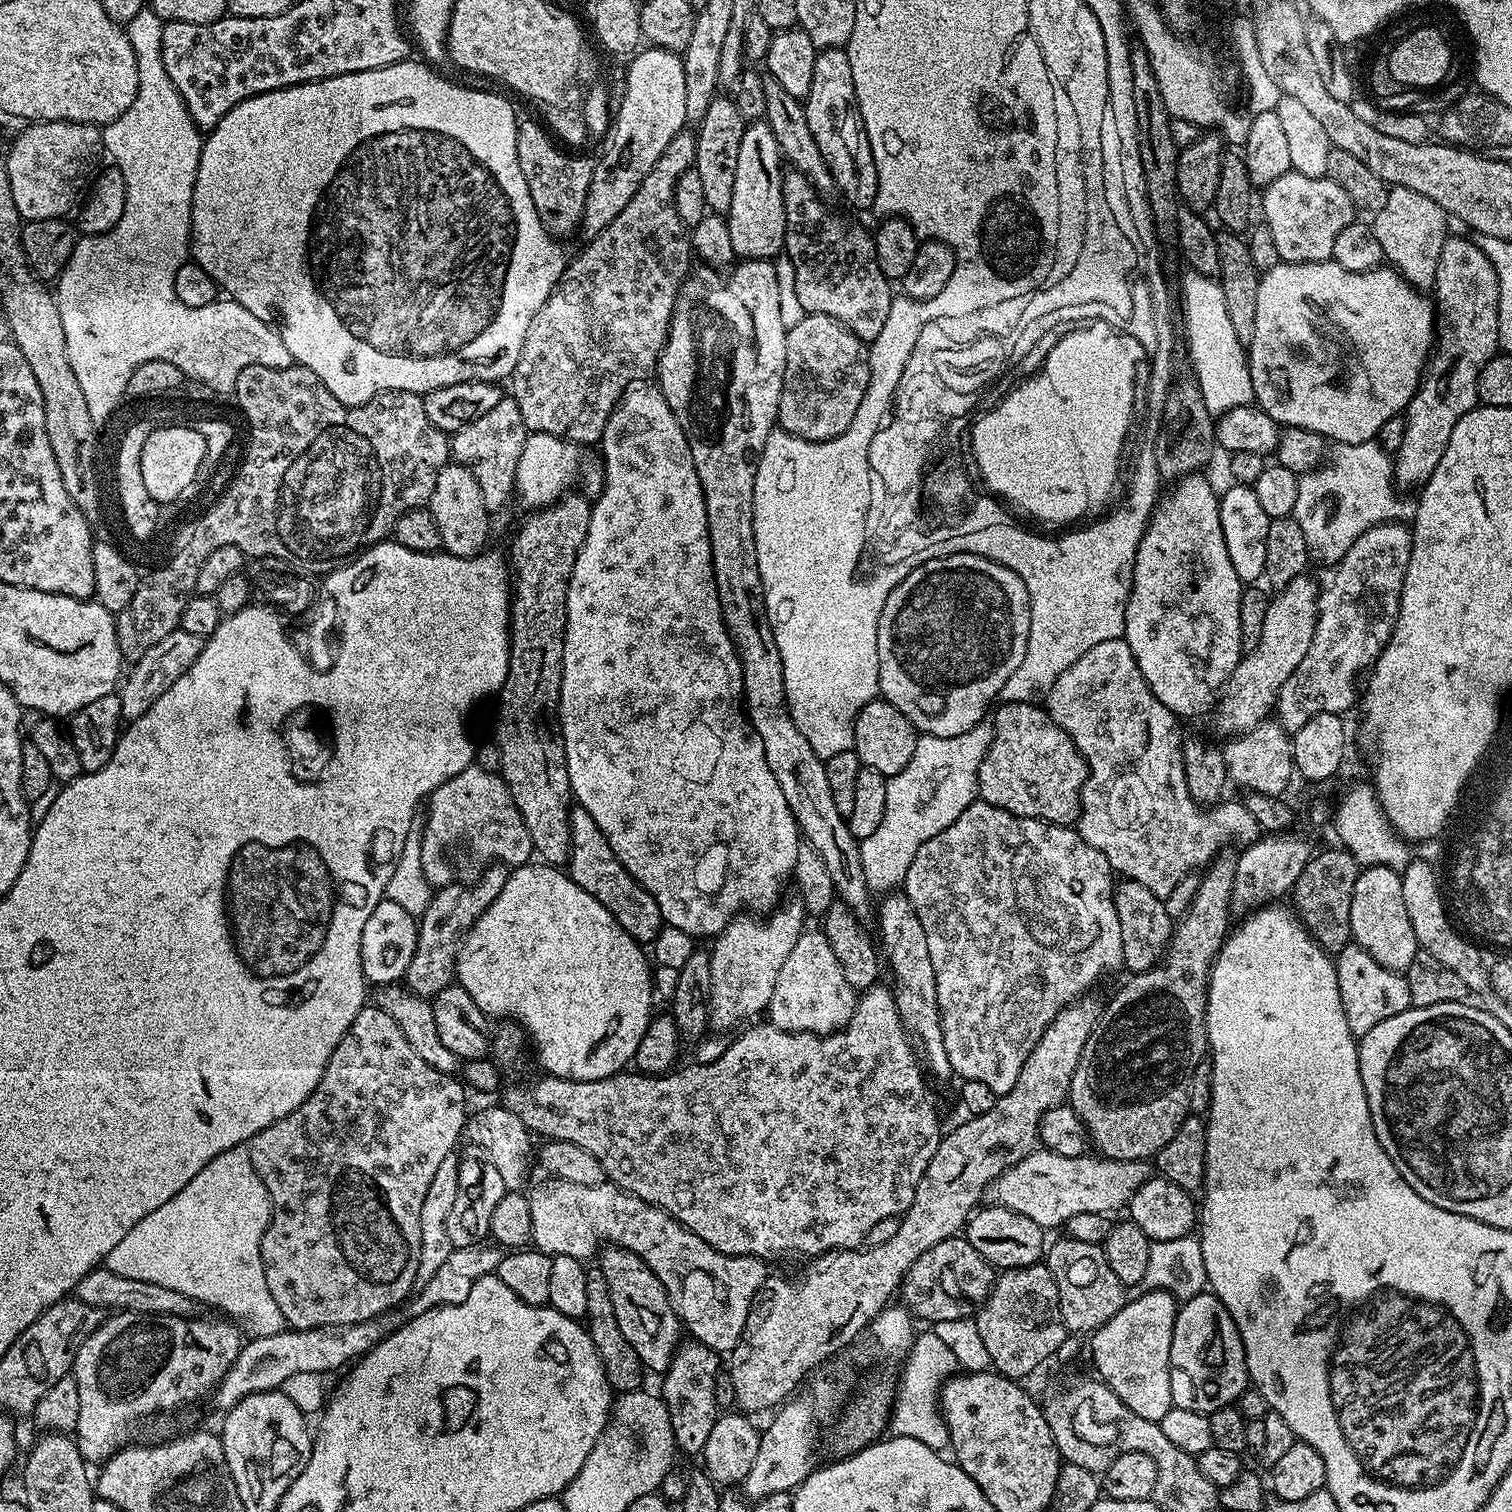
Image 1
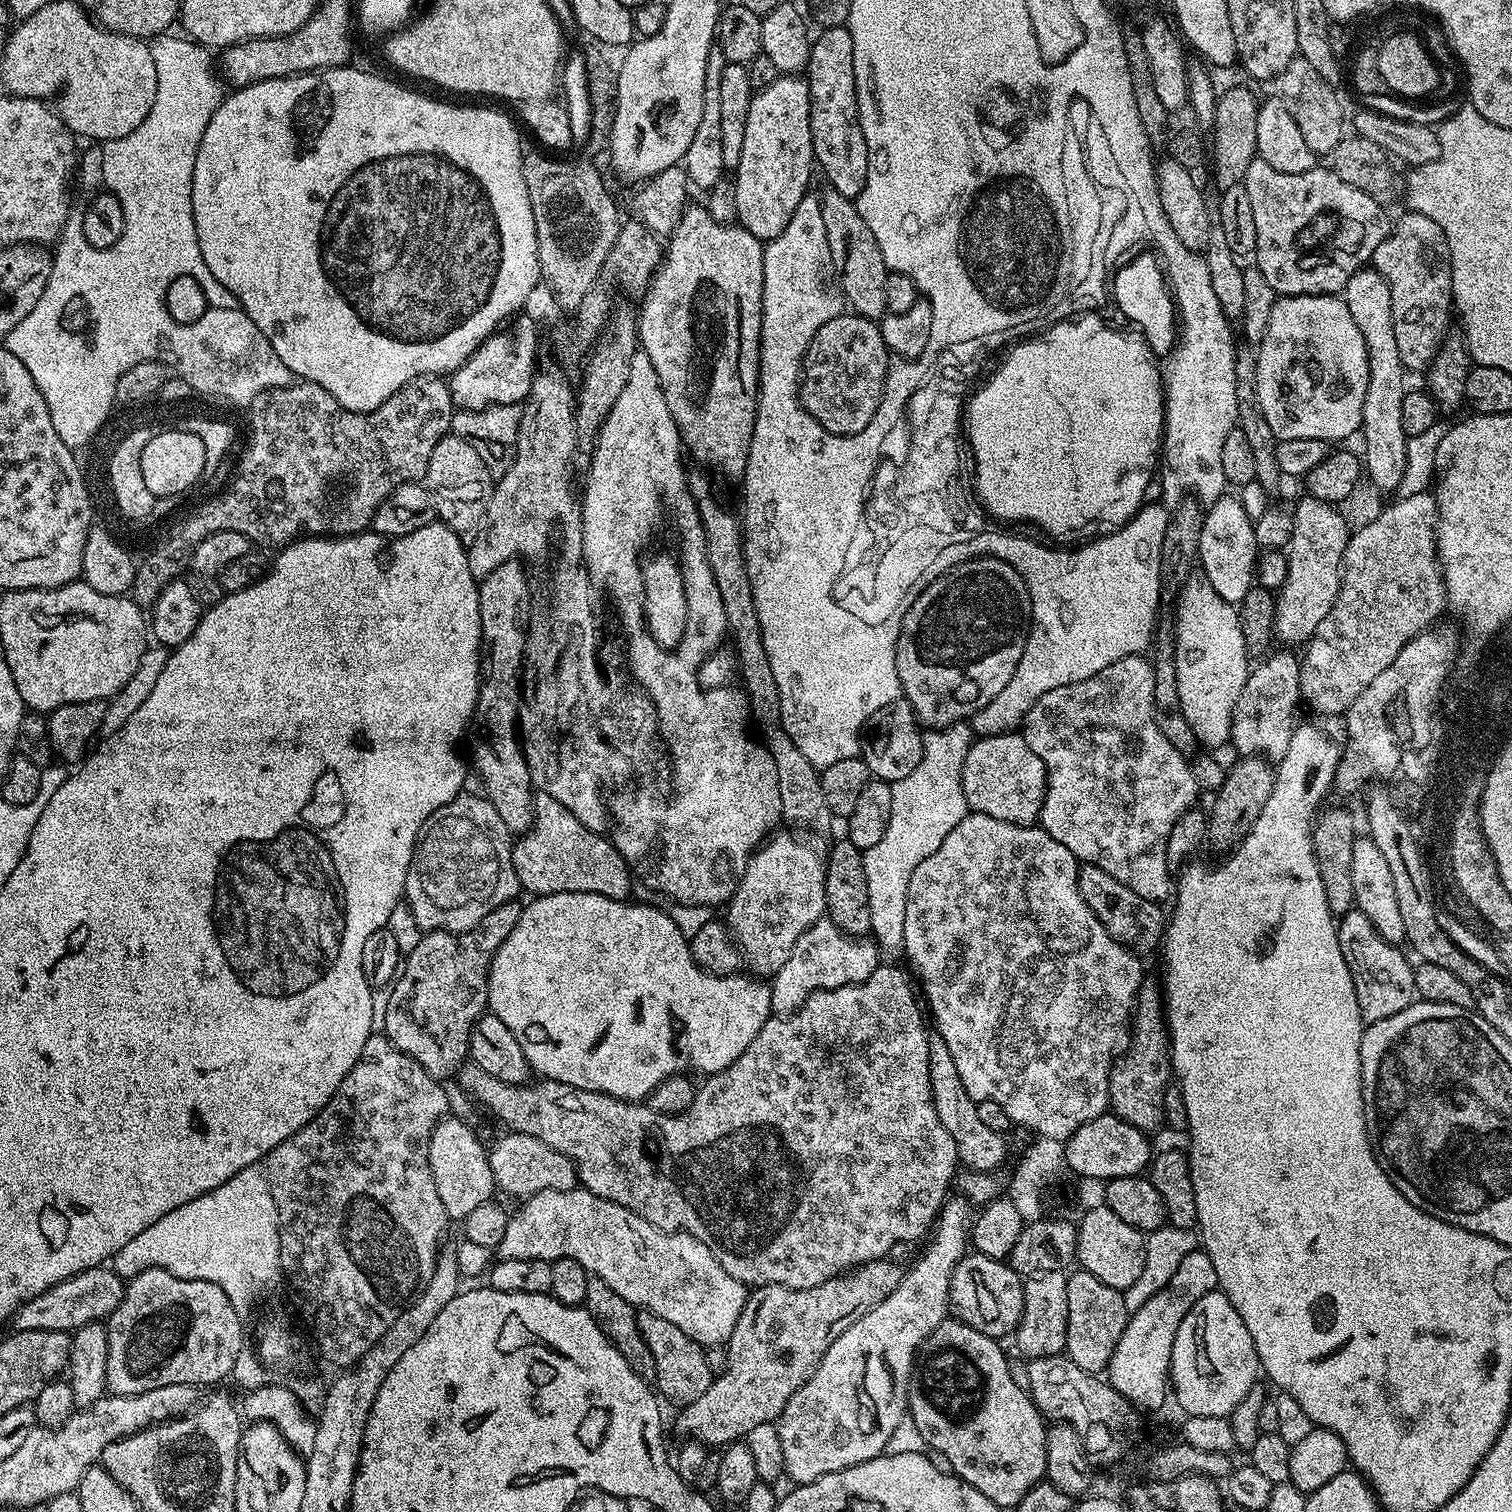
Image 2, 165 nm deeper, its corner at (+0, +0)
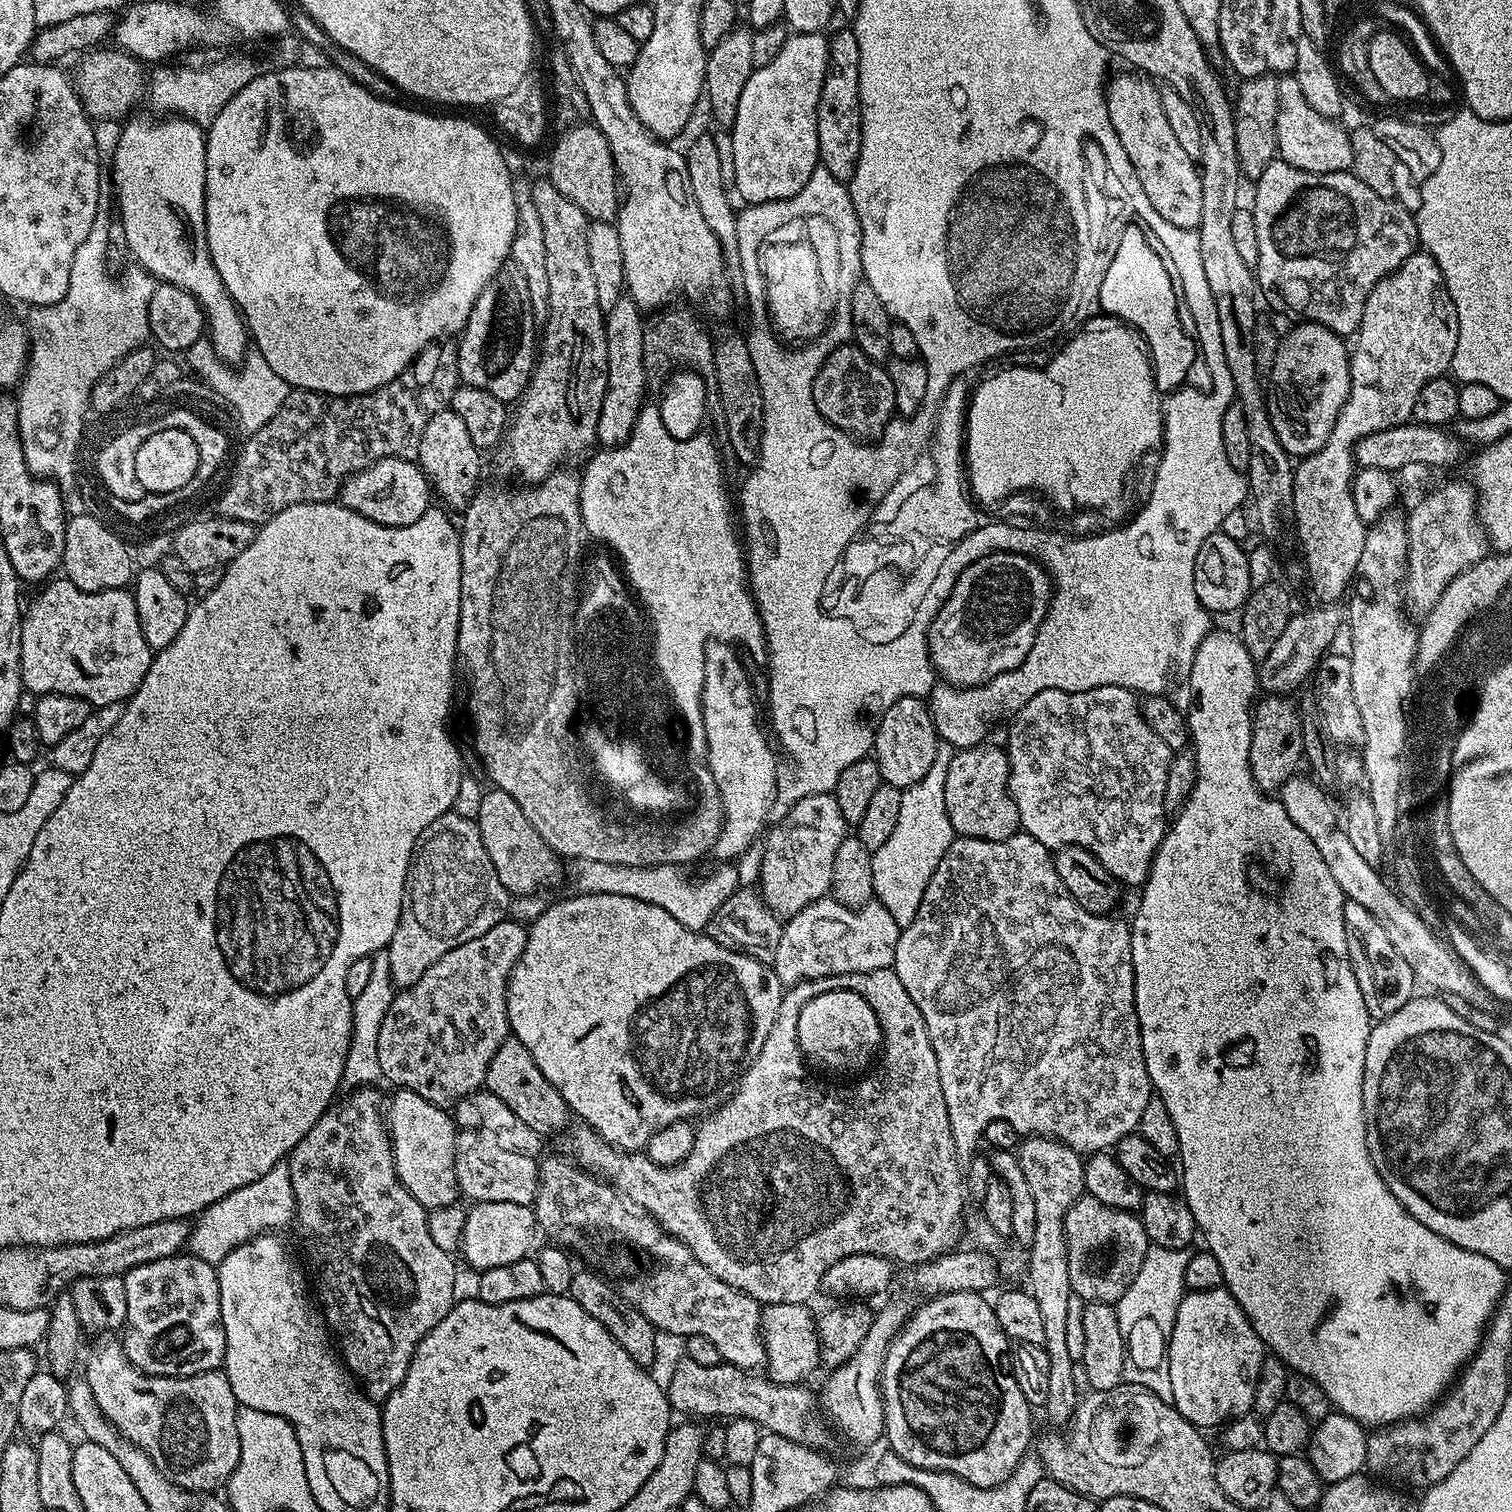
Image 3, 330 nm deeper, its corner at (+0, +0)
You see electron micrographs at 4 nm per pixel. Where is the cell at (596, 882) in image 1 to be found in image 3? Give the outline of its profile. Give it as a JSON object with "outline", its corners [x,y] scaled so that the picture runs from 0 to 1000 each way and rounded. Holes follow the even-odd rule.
{"outline":[[[327,520],[317,529],[313,536],[313,542],[319,552],[319,560],[321,560],[321,565],[324,570],[327,570],[327,575],[329,575],[329,581],[332,586],[335,586],[337,591],[341,594],[353,592],[359,585],[362,585],[370,577],[371,567],[351,546],[348,538],[345,538],[345,533],[335,525],[335,522]]]}

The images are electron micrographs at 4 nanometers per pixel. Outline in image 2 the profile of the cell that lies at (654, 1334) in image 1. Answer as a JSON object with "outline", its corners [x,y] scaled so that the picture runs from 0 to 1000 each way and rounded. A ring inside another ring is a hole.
{"outline":[[[421,867],[421,872],[422,880],[425,880],[425,885],[427,885],[430,896],[433,896],[433,920],[446,930],[462,927],[462,925],[467,922],[472,912],[467,902],[466,890],[459,888],[459,885],[451,882],[451,880],[446,877],[446,874],[440,874],[440,872],[435,872],[435,869],[432,868]]]}

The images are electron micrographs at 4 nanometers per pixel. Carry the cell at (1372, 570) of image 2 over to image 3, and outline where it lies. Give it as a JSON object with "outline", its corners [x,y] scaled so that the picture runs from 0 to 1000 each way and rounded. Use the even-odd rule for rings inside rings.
{"outline":[[[953,319],[940,329],[934,336],[934,339],[931,339],[930,349],[931,350],[931,370],[930,371],[930,383],[927,386],[927,394],[931,396],[930,402],[935,408],[941,409],[954,395],[954,392],[967,377],[970,377],[973,373],[976,373],[981,368],[985,367],[985,360],[981,354],[981,349],[979,347],[978,341],[978,329],[973,319],[958,320]]]}

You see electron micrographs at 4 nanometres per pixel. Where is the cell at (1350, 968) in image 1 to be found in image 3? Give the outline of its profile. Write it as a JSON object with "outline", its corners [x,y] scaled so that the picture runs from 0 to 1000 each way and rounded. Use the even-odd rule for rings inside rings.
{"outline":[[[890,595],[889,612],[890,628],[893,631],[896,647],[898,647],[898,655],[901,655],[901,663],[903,663],[903,668],[908,675],[916,675],[919,671],[927,668],[927,665],[935,661],[937,655],[936,653],[938,653],[937,646],[933,643],[932,637],[922,628],[919,618],[914,615],[911,608],[898,597]]]}

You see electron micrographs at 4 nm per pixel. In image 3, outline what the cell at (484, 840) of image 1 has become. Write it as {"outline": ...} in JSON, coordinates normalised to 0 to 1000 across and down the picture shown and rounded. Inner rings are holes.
{"outline":[[[296,537],[284,544],[272,562],[265,611],[255,628],[259,649],[263,654],[274,652],[292,631],[306,626],[306,623],[311,623],[311,620],[321,618],[324,612],[337,605],[337,591],[332,586],[329,575],[327,575],[321,560],[319,560],[315,543],[312,539],[304,540],[303,537]]]}

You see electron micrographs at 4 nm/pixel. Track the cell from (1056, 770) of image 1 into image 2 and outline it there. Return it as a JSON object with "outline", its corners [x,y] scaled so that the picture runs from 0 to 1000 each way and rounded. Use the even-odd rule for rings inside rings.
{"outline":[[[674,483],[644,489],[636,507],[636,522],[642,536],[663,544],[683,546],[688,542],[692,522],[692,507]]]}

